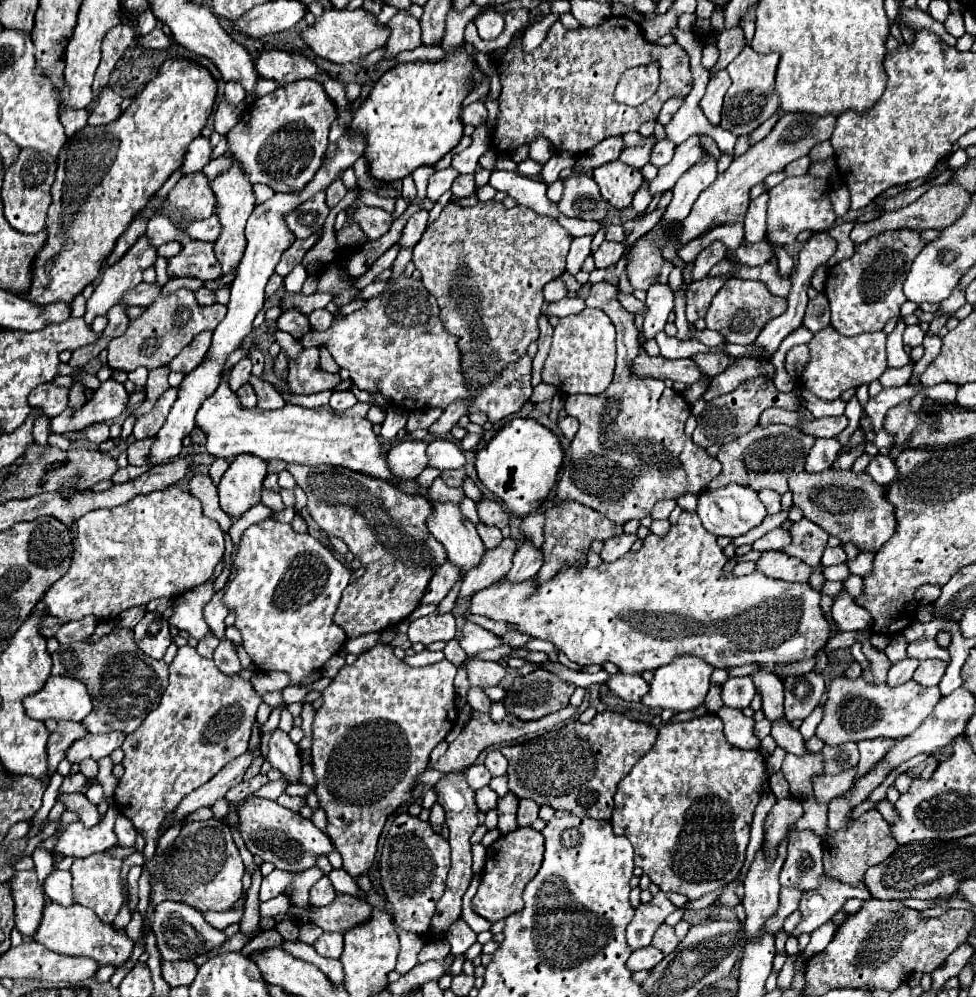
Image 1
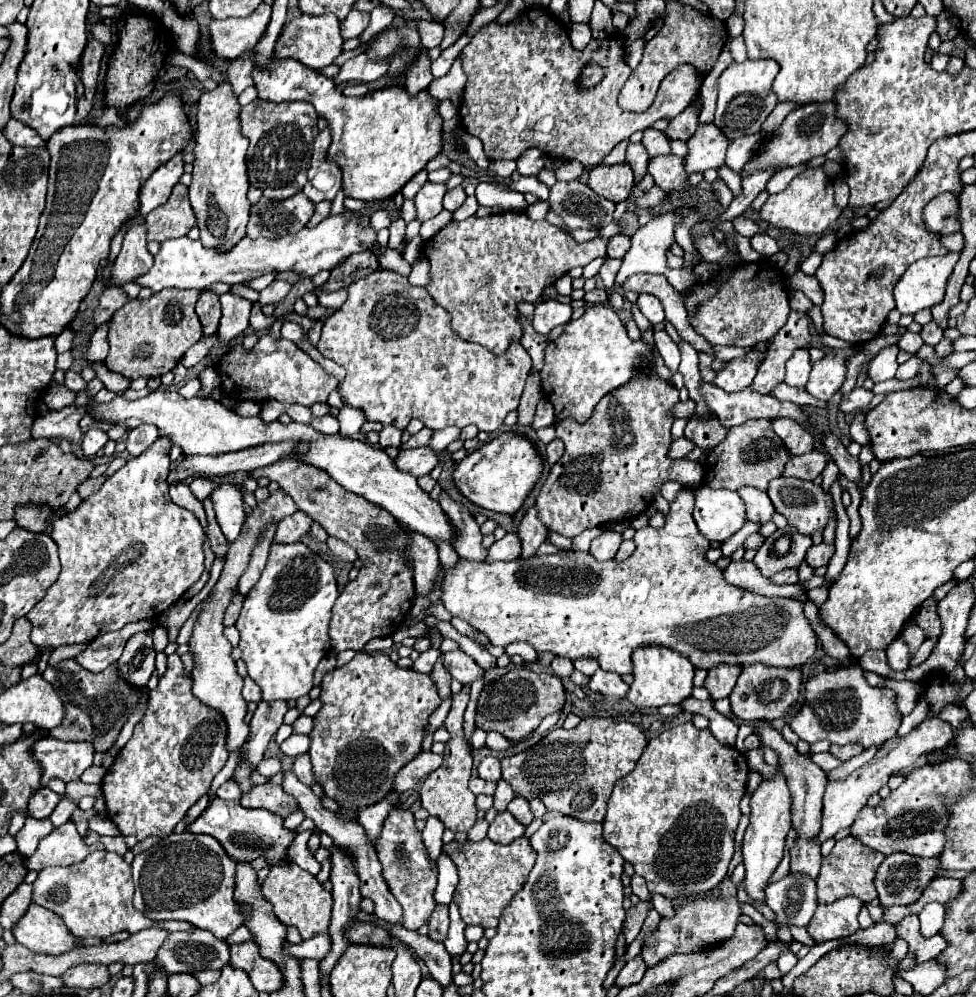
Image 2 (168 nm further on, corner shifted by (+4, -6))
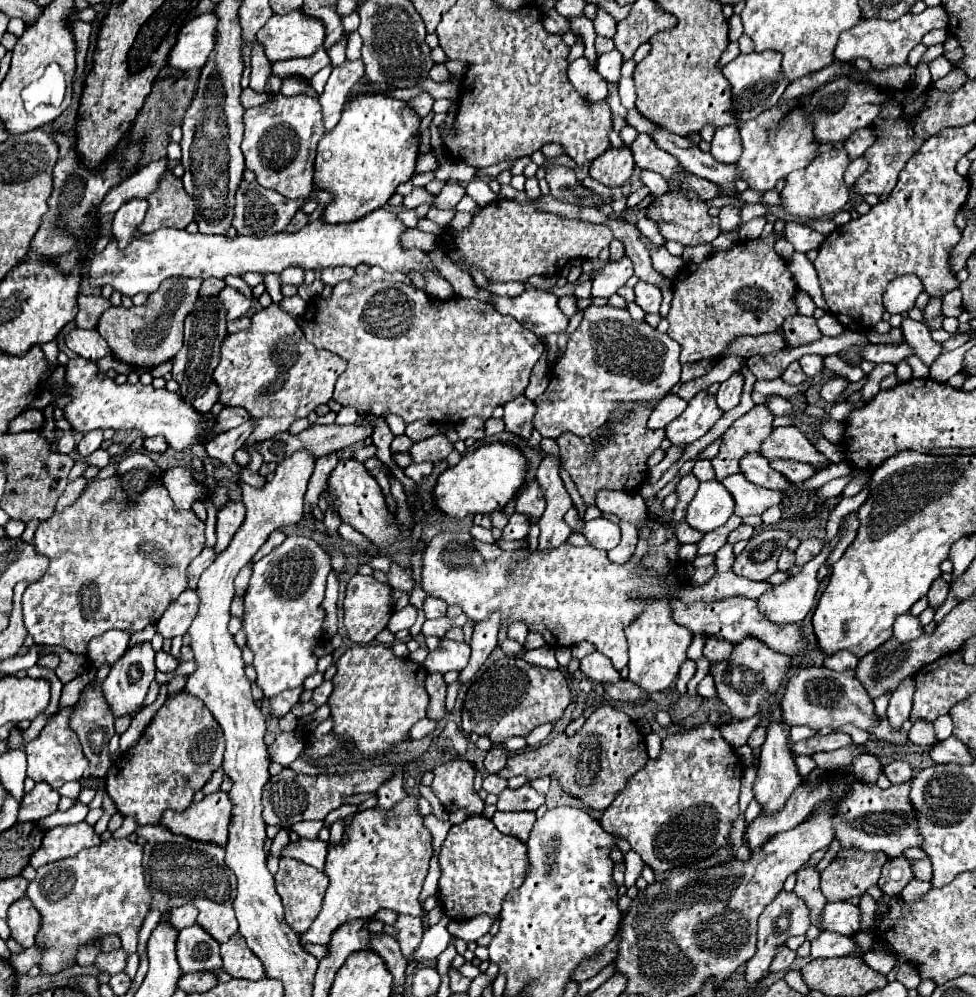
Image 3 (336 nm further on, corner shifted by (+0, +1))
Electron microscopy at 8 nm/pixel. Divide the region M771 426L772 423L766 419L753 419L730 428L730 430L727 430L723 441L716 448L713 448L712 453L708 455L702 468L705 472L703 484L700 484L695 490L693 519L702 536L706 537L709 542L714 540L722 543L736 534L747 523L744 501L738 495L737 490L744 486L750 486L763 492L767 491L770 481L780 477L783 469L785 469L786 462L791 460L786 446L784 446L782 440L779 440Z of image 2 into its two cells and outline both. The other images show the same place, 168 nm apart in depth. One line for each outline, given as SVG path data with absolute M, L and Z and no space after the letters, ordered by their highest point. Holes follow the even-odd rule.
M753 419L727 430L726 437L706 459L702 468L705 472L703 484L716 490L737 491L741 487L750 486L767 491L770 481L780 477L786 462L791 460L786 446L771 426L772 423L766 419Z
M700 484L695 490L693 519L706 540L720 543L747 523L744 501L737 491L712 489Z

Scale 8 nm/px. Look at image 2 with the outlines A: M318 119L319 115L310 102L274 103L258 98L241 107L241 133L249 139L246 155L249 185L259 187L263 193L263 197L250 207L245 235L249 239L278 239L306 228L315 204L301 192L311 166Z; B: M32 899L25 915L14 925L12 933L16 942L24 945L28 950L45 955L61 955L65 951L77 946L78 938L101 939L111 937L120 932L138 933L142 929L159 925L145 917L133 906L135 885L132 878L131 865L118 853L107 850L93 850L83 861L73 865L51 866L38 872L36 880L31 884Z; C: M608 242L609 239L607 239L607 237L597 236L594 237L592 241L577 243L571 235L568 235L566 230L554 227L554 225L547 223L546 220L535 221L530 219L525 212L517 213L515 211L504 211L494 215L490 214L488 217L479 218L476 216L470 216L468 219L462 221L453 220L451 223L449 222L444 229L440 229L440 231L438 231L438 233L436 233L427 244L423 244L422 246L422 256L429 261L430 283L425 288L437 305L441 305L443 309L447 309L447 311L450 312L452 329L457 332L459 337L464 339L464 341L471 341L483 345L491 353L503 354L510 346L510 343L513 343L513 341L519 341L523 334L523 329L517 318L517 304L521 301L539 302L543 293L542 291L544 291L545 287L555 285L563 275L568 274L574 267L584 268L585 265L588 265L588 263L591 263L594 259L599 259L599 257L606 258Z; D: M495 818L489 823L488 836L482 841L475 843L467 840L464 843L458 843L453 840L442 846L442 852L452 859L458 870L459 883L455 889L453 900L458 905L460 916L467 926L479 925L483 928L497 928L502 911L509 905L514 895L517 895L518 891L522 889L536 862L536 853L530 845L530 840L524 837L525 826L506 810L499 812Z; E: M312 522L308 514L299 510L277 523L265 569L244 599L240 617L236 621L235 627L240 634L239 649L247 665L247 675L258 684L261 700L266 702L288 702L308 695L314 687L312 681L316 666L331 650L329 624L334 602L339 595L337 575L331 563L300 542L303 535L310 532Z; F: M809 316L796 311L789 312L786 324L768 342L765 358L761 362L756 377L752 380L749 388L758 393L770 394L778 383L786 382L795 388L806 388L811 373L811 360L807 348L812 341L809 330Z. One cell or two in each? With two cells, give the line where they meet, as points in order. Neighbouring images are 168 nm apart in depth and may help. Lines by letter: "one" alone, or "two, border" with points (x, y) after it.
A: two, border (300, 192), (281, 199), (271, 199), (263, 196)
B: two, border (31, 903), (34, 902), (51, 910), (77, 938)
C: one
D: two, border (523, 836), (519, 836), (507, 843), (494, 842), (487, 838)
E: two, border (299, 542), (276, 542), (272, 544)
F: two, border (806, 348), (799, 348), (786, 361), (784, 381)

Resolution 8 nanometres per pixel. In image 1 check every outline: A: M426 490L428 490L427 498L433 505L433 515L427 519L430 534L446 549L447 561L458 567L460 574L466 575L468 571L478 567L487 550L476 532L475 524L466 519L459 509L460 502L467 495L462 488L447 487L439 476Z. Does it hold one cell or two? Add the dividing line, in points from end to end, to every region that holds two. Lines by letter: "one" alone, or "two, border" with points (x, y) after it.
A: two, border (432, 502), (451, 501), (459, 505)

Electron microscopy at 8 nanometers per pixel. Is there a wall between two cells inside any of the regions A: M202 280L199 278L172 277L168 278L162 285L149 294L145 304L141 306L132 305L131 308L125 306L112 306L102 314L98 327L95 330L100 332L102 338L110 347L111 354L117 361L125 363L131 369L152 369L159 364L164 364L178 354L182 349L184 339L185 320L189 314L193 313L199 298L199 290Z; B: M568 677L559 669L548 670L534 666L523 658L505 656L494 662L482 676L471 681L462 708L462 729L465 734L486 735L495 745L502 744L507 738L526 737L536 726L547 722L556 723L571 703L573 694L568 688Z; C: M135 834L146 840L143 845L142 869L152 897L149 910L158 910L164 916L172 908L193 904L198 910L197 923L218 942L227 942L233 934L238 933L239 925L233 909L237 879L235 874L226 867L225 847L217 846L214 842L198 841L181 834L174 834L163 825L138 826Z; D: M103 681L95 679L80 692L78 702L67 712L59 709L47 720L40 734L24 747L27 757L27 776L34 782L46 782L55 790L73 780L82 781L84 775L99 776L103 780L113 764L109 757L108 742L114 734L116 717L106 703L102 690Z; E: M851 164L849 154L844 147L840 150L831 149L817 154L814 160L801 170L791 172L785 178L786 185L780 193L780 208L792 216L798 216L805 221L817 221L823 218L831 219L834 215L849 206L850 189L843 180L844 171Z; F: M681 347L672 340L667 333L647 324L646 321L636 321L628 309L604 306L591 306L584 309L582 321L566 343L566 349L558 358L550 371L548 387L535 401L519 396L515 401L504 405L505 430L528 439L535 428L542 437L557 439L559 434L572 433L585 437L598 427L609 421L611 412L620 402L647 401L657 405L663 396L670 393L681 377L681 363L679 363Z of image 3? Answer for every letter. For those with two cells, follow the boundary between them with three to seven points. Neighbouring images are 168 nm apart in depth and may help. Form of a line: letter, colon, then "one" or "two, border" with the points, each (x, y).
A: one
B: one
C: one
D: two, border (67, 712), (66, 723), (78, 738), (83, 754), (88, 761), (88, 773)
E: one
F: two, border (535, 401), (536, 409), (532, 414), (532, 425), (534, 427)

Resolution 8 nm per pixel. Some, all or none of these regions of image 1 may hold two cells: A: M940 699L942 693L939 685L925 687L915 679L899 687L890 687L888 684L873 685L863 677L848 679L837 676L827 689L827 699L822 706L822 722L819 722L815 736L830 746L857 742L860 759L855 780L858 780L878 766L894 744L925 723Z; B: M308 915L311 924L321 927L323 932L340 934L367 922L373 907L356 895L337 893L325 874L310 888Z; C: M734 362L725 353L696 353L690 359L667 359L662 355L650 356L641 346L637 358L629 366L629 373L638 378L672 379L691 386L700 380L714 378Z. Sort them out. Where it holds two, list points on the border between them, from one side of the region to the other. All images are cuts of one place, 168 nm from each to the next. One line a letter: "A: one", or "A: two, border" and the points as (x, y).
A: two, border (900, 739), (876, 737), (862, 739), (857, 742)
B: two, border (337, 893), (327, 904), (310, 906)
C: two, border (689, 359), (696, 364), (706, 378)

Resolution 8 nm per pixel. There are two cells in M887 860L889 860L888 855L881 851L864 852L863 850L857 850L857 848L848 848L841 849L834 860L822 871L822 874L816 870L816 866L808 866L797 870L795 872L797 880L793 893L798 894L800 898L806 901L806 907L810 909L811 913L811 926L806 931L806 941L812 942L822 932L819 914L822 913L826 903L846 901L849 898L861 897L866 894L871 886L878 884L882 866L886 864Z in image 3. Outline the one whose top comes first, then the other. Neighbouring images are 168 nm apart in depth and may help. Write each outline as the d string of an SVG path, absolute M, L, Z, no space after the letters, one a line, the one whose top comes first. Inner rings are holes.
M841 849L821 874L820 889L827 903L846 901L866 894L879 882L888 855L881 851Z
M808 866L797 870L795 875L797 880L793 893L806 901L806 907L810 909L811 926L806 931L805 937L806 941L812 942L823 930L819 923L819 914L822 913L823 907L827 903L827 899L820 889L821 874L816 870L816 866Z

